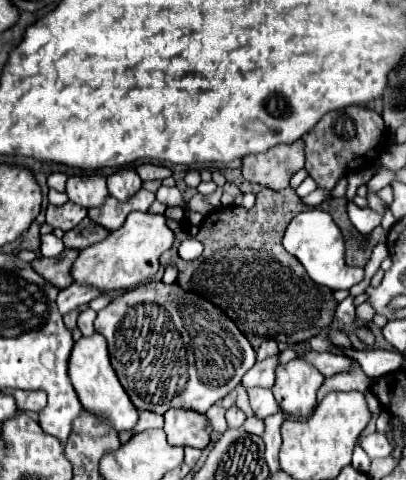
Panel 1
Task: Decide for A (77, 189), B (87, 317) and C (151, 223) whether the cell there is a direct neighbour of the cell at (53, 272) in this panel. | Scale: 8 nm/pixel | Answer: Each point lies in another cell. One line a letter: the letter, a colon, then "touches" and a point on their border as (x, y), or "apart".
A: apart
B: apart
C: touches (71, 267)

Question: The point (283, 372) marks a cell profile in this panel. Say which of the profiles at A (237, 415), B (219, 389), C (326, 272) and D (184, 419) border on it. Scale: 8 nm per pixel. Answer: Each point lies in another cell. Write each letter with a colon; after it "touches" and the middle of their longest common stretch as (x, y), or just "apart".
A: apart
B: apart
C: apart
D: apart

